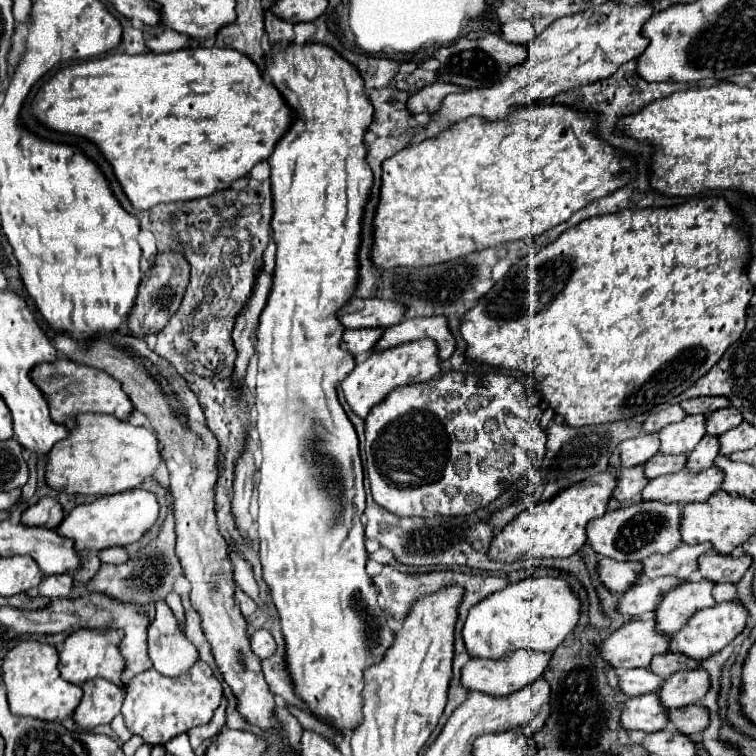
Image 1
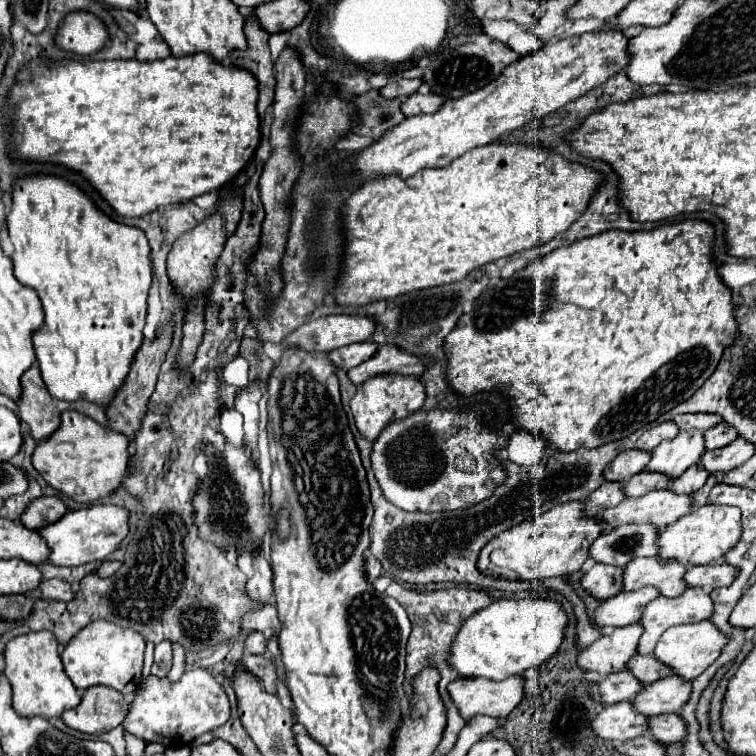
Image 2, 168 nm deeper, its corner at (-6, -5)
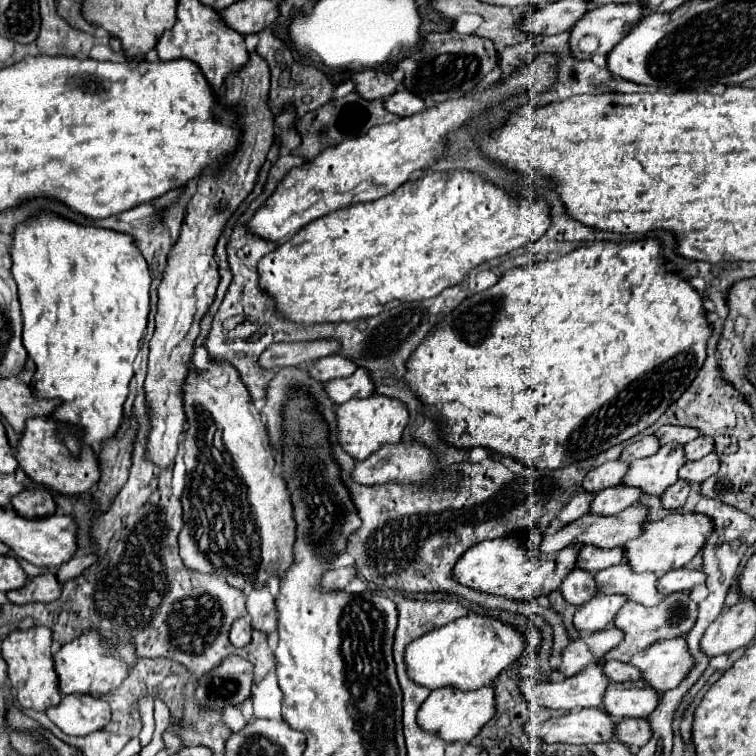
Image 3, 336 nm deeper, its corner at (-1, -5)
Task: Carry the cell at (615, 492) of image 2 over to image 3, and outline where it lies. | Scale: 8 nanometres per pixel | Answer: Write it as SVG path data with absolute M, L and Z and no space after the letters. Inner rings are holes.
M585 490L577 492L571 498L571 502L561 510L561 514L551 522L551 528L553 530L561 530L561 528L565 528L565 524L569 524L569 522L573 522L573 520L589 514L589 502L593 502L593 496L595 494L585 492Z

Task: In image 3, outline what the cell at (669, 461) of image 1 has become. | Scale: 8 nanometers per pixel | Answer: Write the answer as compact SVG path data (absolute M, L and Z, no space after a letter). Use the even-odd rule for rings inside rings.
M619 484L617 488L605 488L605 492L595 494L591 512L611 516L637 504L639 498L641 498L641 488L625 488L625 484Z

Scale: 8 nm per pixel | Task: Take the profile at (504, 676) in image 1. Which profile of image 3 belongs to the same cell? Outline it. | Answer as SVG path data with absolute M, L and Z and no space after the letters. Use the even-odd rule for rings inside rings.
M483 686L469 692L457 692L457 688L435 688L423 702L417 720L421 728L439 734L447 742L471 740L489 720L493 720L493 688Z

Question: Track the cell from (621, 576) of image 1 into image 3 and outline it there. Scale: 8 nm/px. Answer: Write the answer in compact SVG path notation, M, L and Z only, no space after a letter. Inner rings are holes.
M575 568L561 584L561 594L569 604L581 606L589 602L593 596L597 596L597 582L593 580L593 574L583 572L581 568Z

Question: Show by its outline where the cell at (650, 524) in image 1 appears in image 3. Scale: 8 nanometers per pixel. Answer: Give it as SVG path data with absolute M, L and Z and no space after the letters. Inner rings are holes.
M583 546L577 558L577 566L597 574L599 570L605 570L609 566L621 564L625 560L625 548L615 546L615 548L597 548L597 546Z

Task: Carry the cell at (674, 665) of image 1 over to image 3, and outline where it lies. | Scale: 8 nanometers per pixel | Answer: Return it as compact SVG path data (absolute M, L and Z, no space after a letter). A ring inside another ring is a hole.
M609 660L605 662L605 674L615 680L615 682L631 682L631 680L641 680L641 674L637 672L637 668L633 668L631 664L619 662L619 660Z

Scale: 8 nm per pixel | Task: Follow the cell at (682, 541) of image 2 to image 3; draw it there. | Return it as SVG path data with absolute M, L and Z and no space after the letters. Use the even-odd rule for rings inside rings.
M669 514L661 520L647 522L647 532L641 534L637 540L629 540L625 544L627 562L635 572L655 572L665 574L675 568L683 568L687 562L693 560L695 554L705 548L705 540L713 534L713 520L705 514Z

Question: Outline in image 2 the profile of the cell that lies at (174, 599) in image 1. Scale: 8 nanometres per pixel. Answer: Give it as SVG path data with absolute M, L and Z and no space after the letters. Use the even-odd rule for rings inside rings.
M178 643L172 644L173 658L172 658L172 668L169 672L167 678L170 682L178 681L182 675L185 673L185 650Z

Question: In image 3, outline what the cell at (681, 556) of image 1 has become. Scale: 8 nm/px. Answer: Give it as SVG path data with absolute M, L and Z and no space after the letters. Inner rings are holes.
M629 562L605 568L595 574L597 588L603 594L625 594L629 600L643 606L657 606L665 596L657 592L659 576L655 572L633 572Z

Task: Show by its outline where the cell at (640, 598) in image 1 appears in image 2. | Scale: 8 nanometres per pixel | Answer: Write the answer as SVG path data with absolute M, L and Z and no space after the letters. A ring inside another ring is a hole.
M640 588L634 592L618 592L618 596L612 596L610 600L602 602L594 610L594 624L596 626L628 626L640 620L642 608L658 598L656 588Z

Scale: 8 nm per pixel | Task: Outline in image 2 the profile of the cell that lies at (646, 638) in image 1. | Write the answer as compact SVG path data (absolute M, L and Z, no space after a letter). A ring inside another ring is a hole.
M640 624L616 628L612 634L600 636L586 650L582 650L576 662L582 670L598 674L626 670L626 660L630 660L636 654L640 636L642 636Z

